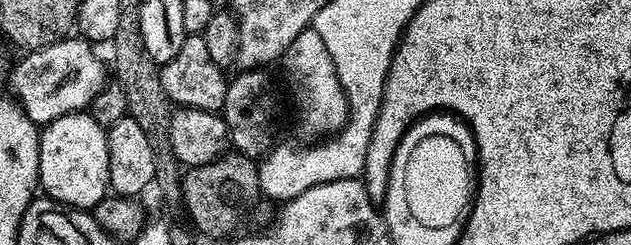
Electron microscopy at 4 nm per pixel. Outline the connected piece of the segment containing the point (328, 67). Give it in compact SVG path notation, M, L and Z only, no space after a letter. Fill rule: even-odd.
M311 29L298 33L298 37L294 37L286 49L282 63L293 71L292 79L300 94L300 119L305 129L324 137L341 131L348 119L348 98L342 89L342 81L336 75L334 61L326 45L322 45L322 37L318 37L318 33Z

